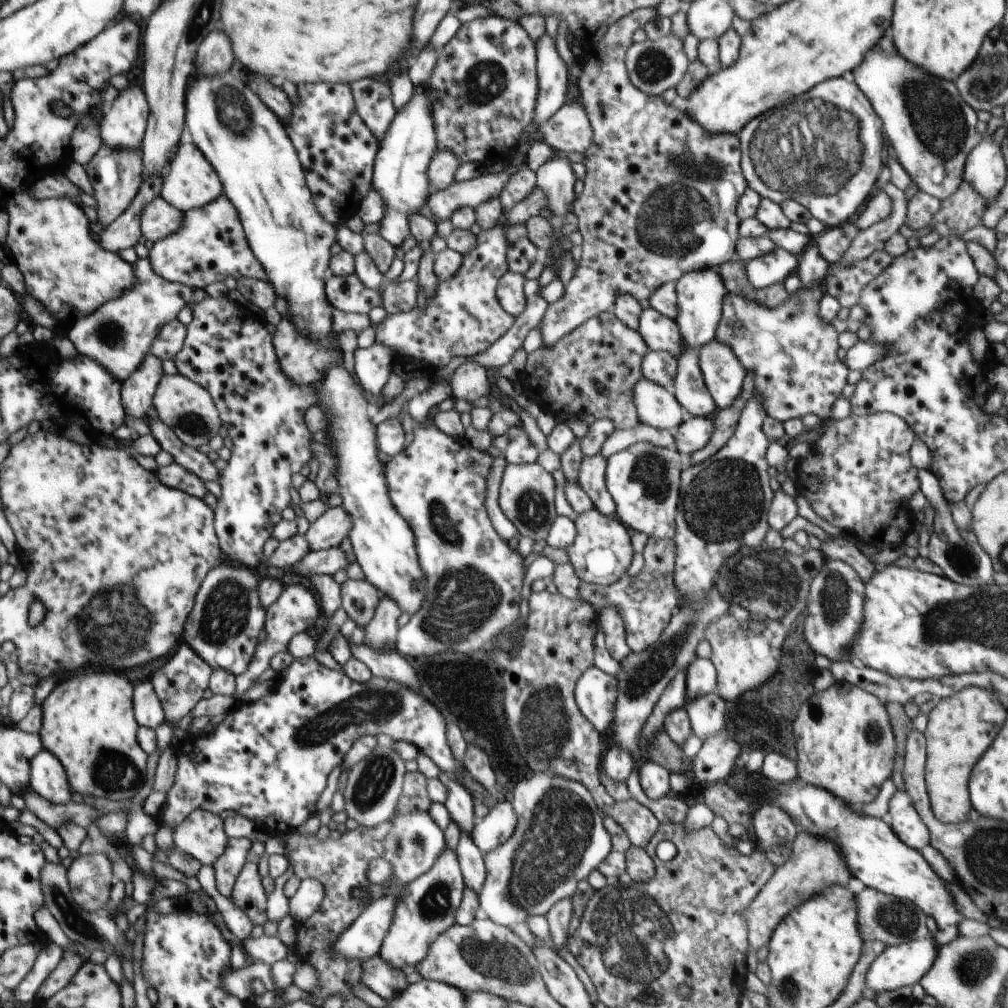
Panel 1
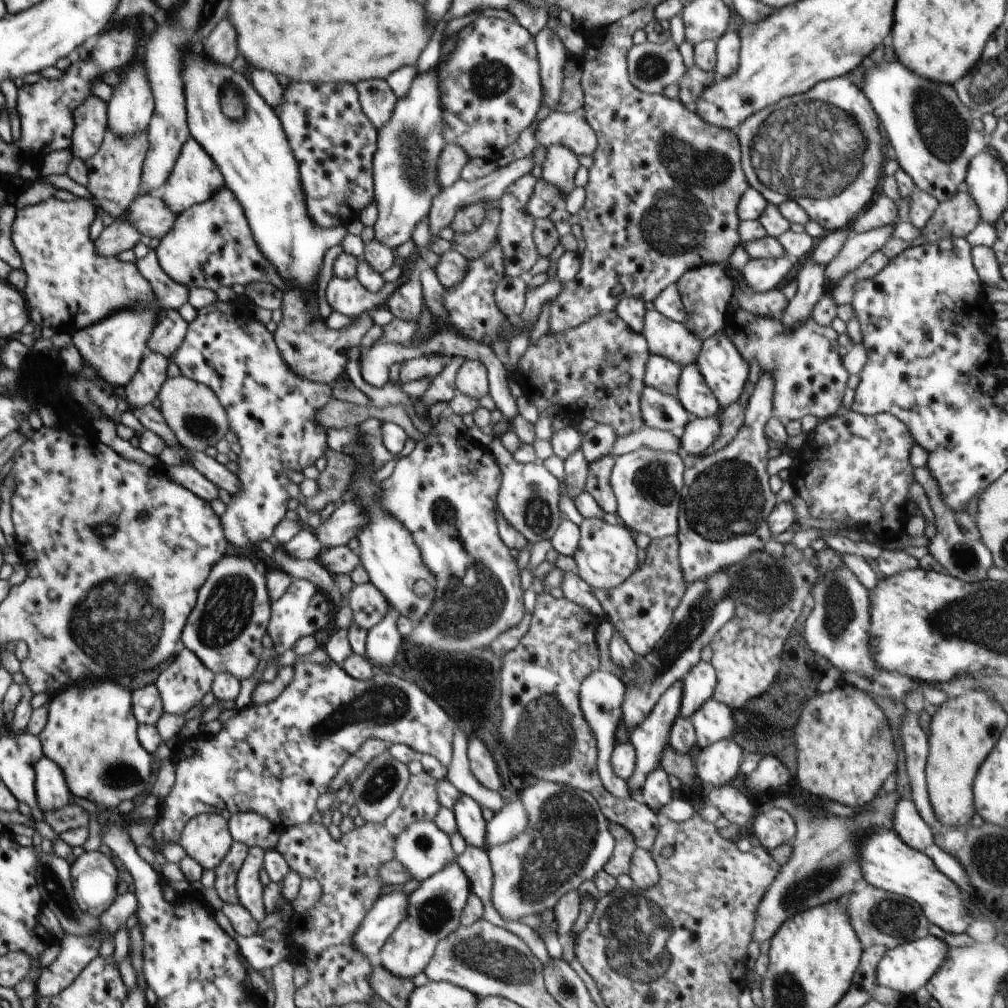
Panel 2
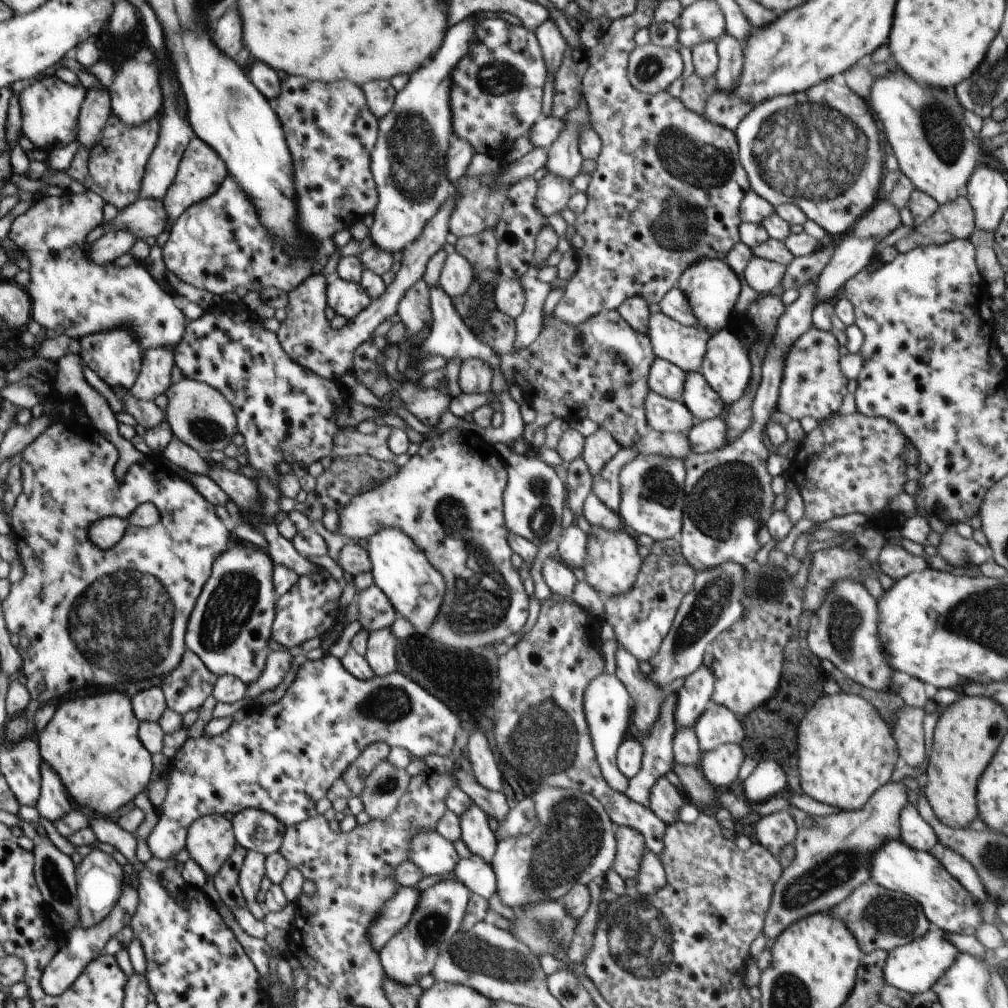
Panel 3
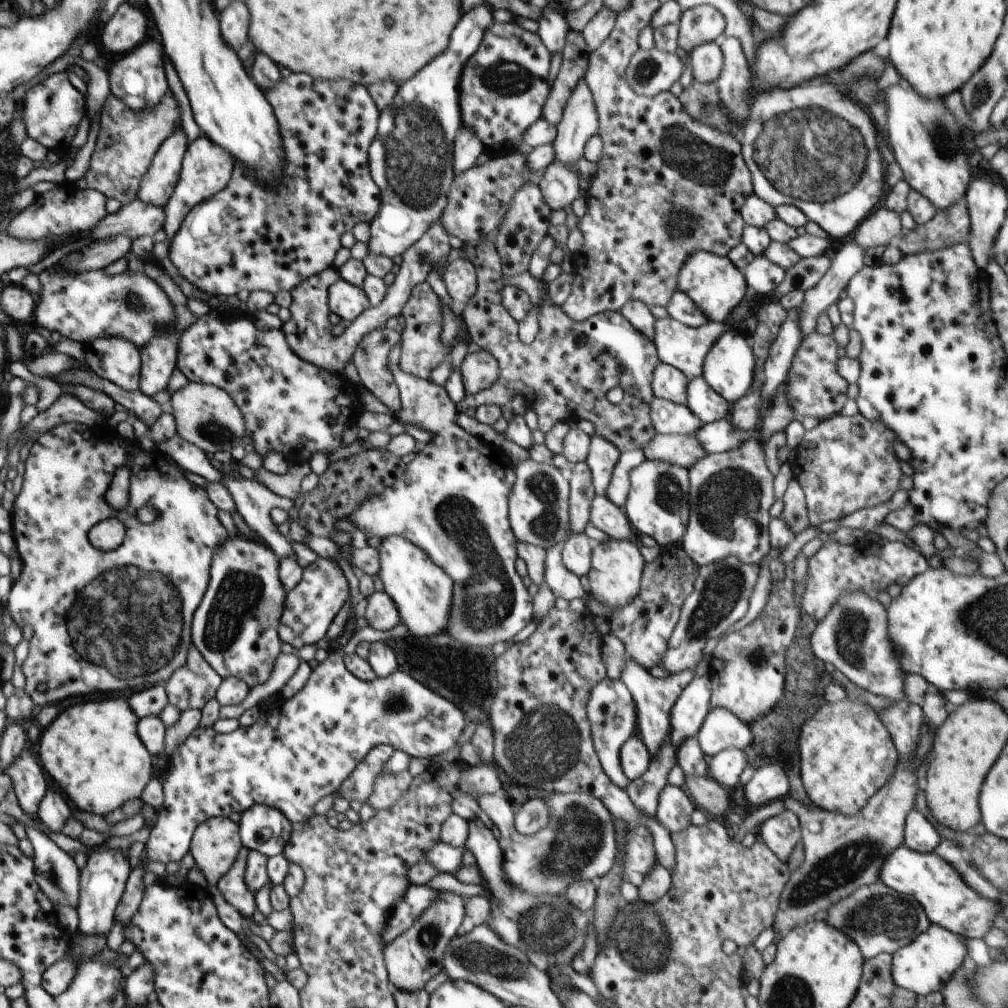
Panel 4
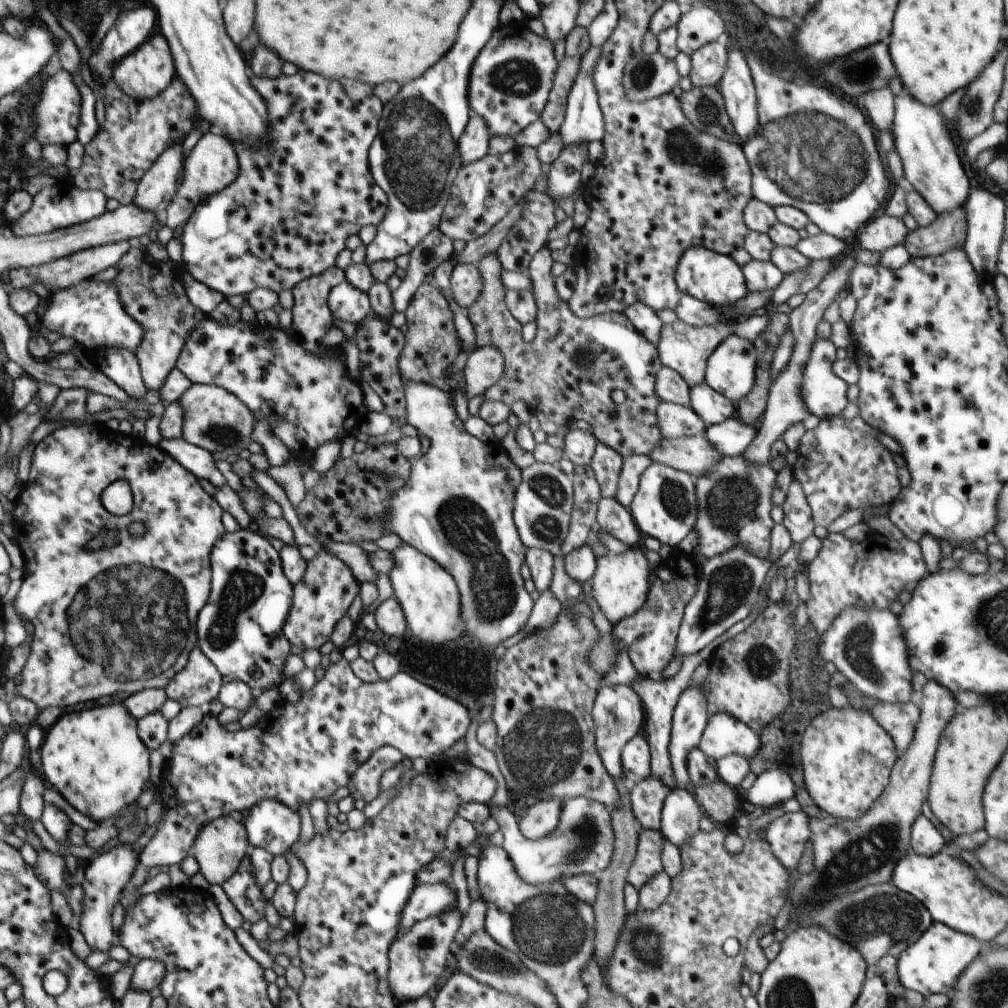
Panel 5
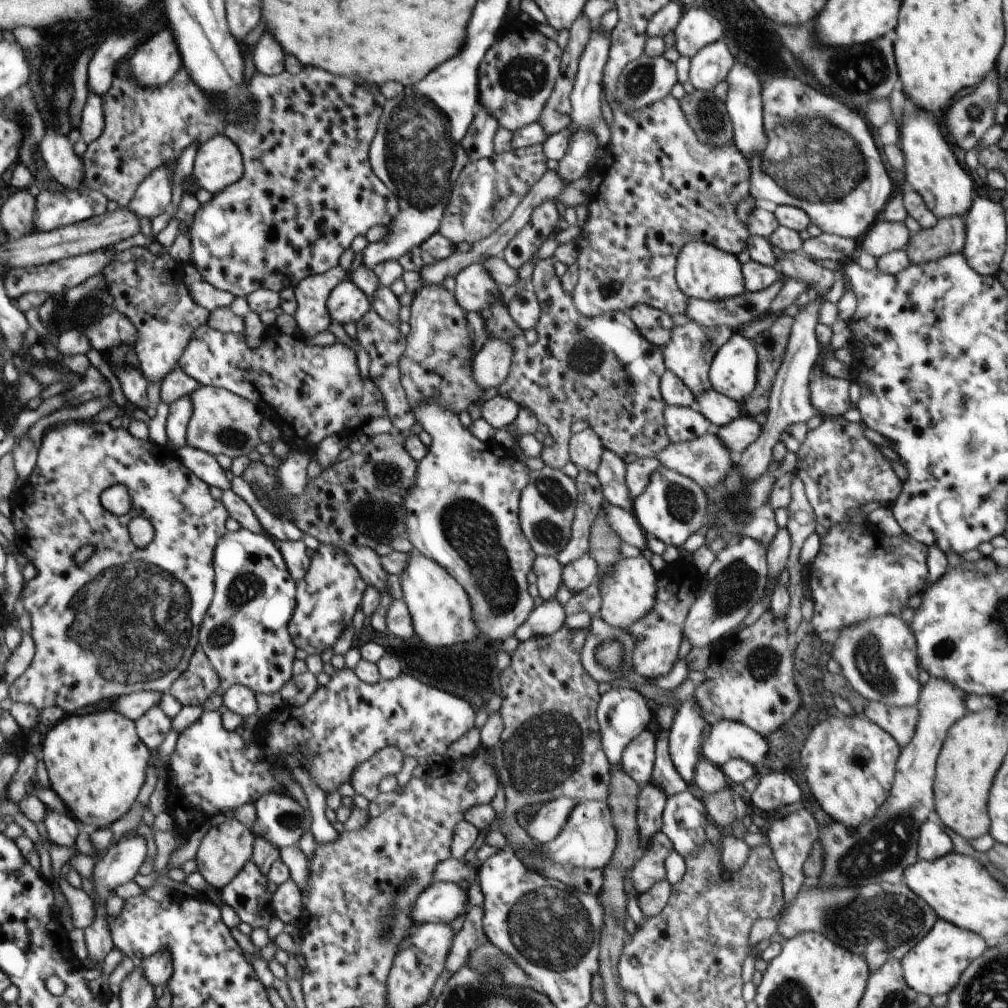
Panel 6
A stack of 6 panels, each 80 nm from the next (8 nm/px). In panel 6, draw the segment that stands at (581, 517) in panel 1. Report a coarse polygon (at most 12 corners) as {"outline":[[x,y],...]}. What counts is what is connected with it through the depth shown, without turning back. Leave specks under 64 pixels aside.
{"outline":[[648,553],[598,580],[599,616],[627,628],[657,603]]}

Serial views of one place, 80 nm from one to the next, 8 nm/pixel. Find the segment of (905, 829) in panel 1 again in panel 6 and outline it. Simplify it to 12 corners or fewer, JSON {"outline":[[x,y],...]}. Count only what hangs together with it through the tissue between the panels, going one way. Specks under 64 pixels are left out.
{"outline":[[926,820],[918,830],[917,854],[937,860],[953,853],[942,826]]}

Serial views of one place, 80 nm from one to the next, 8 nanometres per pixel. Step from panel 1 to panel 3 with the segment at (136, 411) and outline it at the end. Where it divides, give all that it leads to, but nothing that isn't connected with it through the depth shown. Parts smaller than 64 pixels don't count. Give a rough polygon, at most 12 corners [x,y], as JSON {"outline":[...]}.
{"outline":[[144,349],[140,378],[130,393],[154,401],[168,391],[176,353]]}

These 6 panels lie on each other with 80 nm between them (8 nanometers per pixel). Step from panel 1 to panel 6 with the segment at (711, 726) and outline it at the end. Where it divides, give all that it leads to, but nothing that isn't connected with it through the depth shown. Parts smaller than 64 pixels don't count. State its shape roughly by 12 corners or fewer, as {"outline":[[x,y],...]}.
{"outline":[[723,720],[702,741],[721,767],[730,759],[762,764],[768,741],[753,728]]}

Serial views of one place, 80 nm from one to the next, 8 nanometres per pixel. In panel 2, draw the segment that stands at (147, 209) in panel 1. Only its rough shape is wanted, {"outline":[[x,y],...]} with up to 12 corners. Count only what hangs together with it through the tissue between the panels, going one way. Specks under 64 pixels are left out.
{"outline":[[143,194],[120,218],[162,239],[176,215],[158,194]]}

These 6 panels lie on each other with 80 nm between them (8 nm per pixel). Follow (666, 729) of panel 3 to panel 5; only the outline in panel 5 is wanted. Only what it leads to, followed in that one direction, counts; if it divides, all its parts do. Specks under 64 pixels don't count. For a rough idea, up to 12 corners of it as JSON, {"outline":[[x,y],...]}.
{"outline":[[652,776],[630,788],[634,816],[642,829],[660,831],[671,791]]}

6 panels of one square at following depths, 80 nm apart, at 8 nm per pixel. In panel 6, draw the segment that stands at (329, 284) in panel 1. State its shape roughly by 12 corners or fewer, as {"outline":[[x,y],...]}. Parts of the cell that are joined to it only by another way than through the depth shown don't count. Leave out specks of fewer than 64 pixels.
{"outline":[[351,281],[326,304],[333,323],[358,323],[371,300]]}

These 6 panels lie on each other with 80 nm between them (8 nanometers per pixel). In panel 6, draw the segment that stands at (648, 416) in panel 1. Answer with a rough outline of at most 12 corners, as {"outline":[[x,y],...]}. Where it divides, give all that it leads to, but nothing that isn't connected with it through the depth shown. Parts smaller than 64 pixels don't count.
{"outline":[[666,404],[664,422],[674,444],[714,428],[696,407]]}

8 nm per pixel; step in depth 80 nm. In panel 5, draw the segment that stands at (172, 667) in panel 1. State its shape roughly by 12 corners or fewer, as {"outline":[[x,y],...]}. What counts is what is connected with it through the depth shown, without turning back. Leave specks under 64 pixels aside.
{"outline":[[198,646],[165,688],[170,699],[206,708],[223,685]]}

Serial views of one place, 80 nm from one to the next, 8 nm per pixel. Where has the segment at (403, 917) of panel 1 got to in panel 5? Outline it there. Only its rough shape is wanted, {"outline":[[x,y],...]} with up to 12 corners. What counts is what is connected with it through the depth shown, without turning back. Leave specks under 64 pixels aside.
{"outline":[[462,915],[417,922],[390,945],[396,1004],[434,988]]}

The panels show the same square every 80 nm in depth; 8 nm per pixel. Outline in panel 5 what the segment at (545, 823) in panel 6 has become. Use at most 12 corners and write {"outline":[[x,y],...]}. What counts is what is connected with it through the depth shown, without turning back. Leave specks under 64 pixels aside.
{"outline":[[561,799],[531,806],[519,831],[531,841],[548,836],[559,822]]}

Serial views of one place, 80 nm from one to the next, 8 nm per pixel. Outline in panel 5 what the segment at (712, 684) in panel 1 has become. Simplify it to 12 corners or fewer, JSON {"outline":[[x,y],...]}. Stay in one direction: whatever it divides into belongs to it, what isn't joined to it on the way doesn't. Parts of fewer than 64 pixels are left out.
{"outline":[[699,687],[687,688],[674,709],[669,742],[680,789],[691,786],[689,752],[709,717]]}

